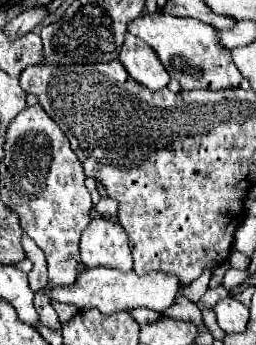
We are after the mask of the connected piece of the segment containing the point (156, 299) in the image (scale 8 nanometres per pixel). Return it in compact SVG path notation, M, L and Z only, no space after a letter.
M87 268L71 286L63 286L63 288L55 288L51 290L51 298L57 302L65 302L65 304L75 304L81 310L87 308L97 308L103 314L115 314L121 310L133 310L133 308L151 308L155 312L165 312L167 308L173 306L175 298L185 290L185 286L181 284L179 276L175 274L167 274L161 270L153 270L147 272L143 276L139 276L135 270L129 272L121 272L115 268Z

